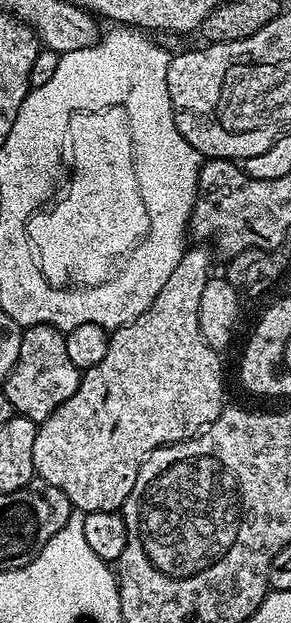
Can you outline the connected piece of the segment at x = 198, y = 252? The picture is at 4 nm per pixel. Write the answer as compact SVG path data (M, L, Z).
M189 247L185 251L184 256L178 262L178 266L174 266L174 274L170 274L170 278L166 278L166 286L162 286L158 298L154 298L151 306L141 316L136 316L134 322L123 324L121 328L115 329L109 335L106 354L103 356L102 362L98 362L98 366L93 368L83 369L78 390L74 390L74 394L70 394L70 398L66 398L66 402L62 402L62 406L58 406L58 410L54 410L50 414L50 418L46 418L37 427L36 437L34 438L35 475L41 480L50 482L50 486L58 486L58 490L62 490L62 494L66 494L66 498L70 498L73 509L80 511L81 508L81 513L115 512L123 509L130 490L134 490L134 482L138 482L138 470L148 455L167 444L177 444L183 440L188 440L192 436L197 436L208 425L214 423L218 418L218 414L223 412L226 407L226 401L224 401L224 372L220 369L219 358L216 357L219 355L202 338L202 330L198 326L198 302L202 302L202 290L206 287L208 279L213 275L213 253L211 251L208 253L204 249L207 247L196 247L200 248Z

